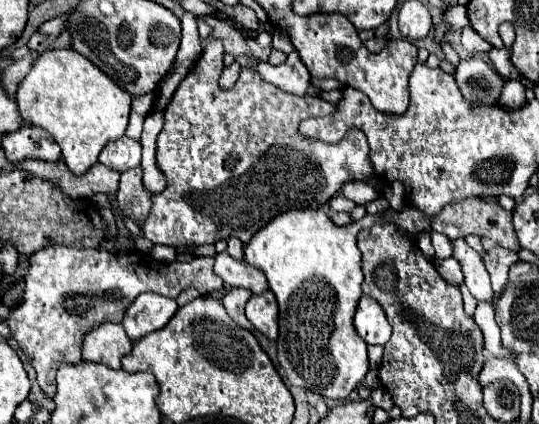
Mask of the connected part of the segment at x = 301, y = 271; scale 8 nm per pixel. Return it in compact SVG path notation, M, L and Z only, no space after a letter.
M292 209L292 213L282 213L280 217L274 217L264 229L260 229L260 233L256 233L256 237L252 237L252 241L248 245L244 245L244 259L260 269L268 281L268 289L276 295L276 301L278 301L278 307L280 307L280 335L278 335L278 361L282 365L282 369L286 371L288 375L288 381L296 387L302 387L302 389L308 389L308 391L314 391L326 399L346 399L348 393L352 393L364 379L366 371L368 371L368 355L366 355L366 341L356 333L356 327L354 327L354 311L358 307L358 299L362 297L362 269L360 269L360 253L358 253L358 247L356 247L356 233L358 229L368 229L376 223L388 223L379 213L367 214L360 221L354 221L350 225L344 225L344 227L336 227L330 217L326 215L324 209Z

